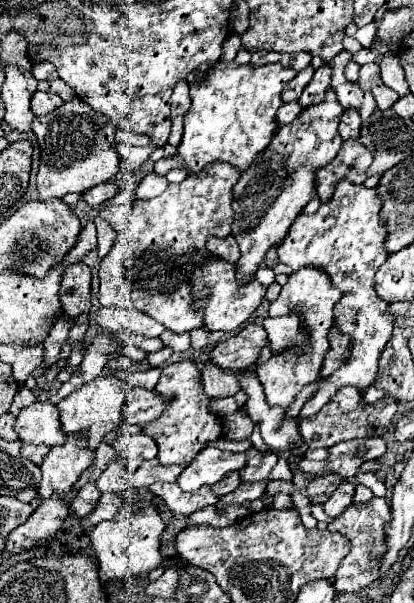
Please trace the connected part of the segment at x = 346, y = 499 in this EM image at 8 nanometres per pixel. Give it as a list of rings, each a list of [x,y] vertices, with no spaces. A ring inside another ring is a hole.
[[[342,481],[336,487],[336,491],[328,497],[328,501],[324,503],[324,511],[332,517],[338,515],[352,503],[352,497],[354,497],[354,485],[350,481]]]

